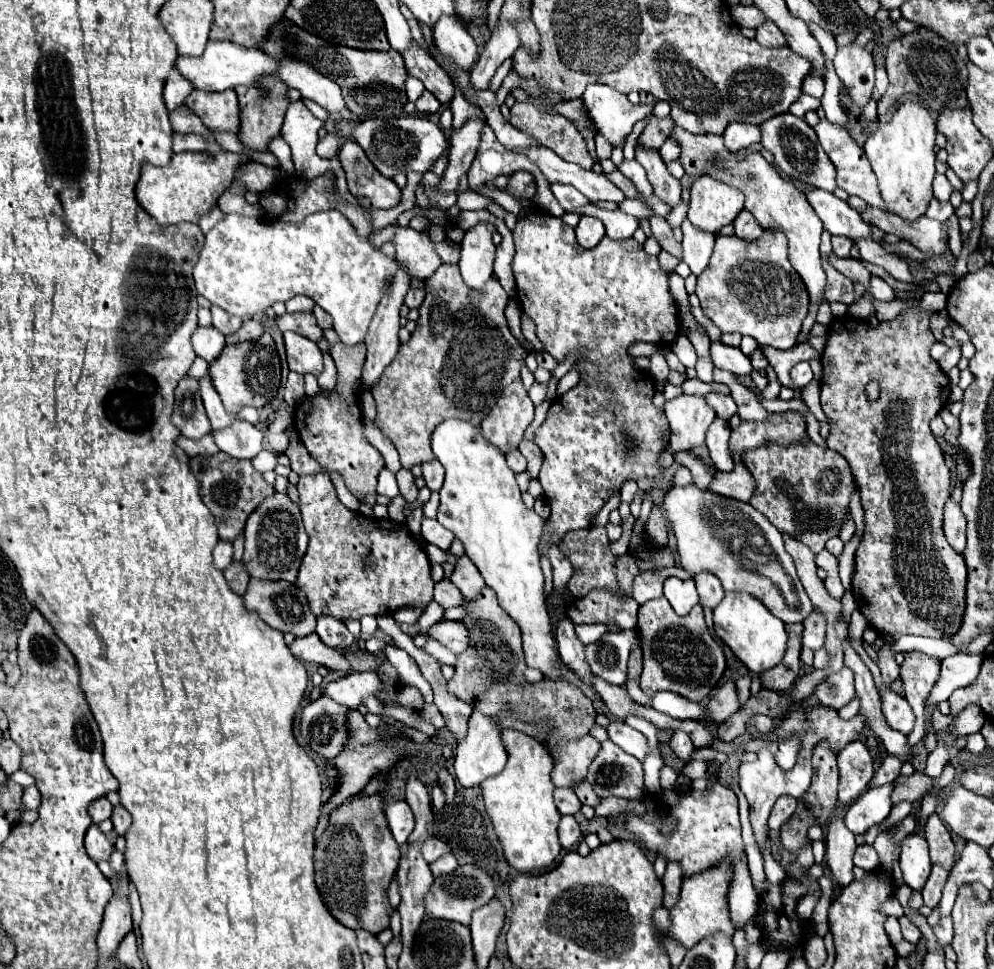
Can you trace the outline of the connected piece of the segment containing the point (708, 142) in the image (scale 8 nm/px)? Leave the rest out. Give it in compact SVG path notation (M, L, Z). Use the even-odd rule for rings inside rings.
M676 127L672 131L672 137L676 137L680 147L682 147L680 161L690 177L710 175L710 177L716 177L724 183L736 185L746 195L744 207L750 209L750 213L756 217L756 221L764 229L772 229L772 225L774 225L778 231L786 233L788 255L790 255L792 267L806 283L806 289L810 293L810 301L822 303L824 289L826 289L826 273L820 265L818 247L820 247L820 233L824 227L820 225L820 217L816 215L812 205L806 201L804 193L794 183L782 179L780 173L760 153L750 153L746 159L736 161L734 153L724 149L720 135L710 135L710 133L708 135L694 135L694 133L688 133L688 131Z

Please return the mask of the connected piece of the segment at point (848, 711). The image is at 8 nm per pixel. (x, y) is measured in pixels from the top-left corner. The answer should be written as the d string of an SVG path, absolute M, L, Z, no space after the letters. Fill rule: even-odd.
M855 695L853 700L846 706L842 707L840 710L838 710L838 715L840 718L844 720L851 719L852 717L856 716L859 711L859 699Z

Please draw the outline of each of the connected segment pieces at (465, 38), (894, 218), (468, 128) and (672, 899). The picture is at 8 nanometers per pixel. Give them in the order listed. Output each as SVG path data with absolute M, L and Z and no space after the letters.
M442 15L434 25L434 43L440 53L456 61L458 67L470 69L476 59L476 43L468 33L466 25L454 15Z
M868 207L862 215L870 225L878 225L886 233L894 233L894 235L910 241L920 251L934 251L936 255L942 255L946 249L946 245L942 241L940 223L934 219L920 217L916 221L906 221L898 215L884 213L882 209L876 209L876 207Z
M470 119L462 129L452 133L450 139L450 163L448 169L444 171L444 179L440 181L442 191L456 191L460 185L462 175L470 169L476 149L480 145L480 131L482 131L482 121L480 119Z
M668 865L664 879L664 907L672 909L672 905L676 905L678 895L680 895L680 885L682 885L682 877L680 877L680 869L676 869L676 865Z

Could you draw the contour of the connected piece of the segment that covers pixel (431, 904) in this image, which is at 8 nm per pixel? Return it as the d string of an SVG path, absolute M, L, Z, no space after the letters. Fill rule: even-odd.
M460 865L456 871L448 875L436 877L434 885L430 887L428 895L424 897L424 909L428 919L446 919L458 921L462 925L470 923L470 915L474 909L486 905L494 897L494 881L492 877L476 865Z

